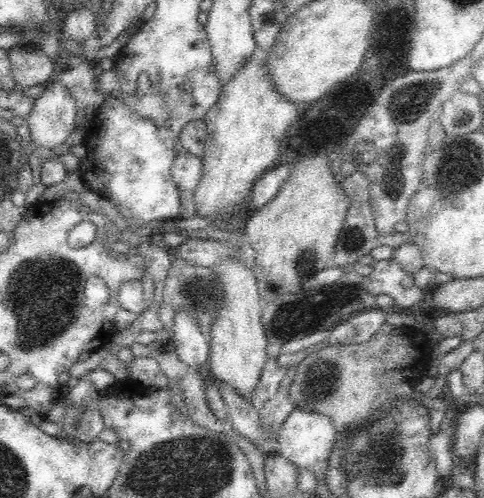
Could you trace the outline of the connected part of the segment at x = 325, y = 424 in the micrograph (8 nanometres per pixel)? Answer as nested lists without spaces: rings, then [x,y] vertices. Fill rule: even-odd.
[[[295,407],[278,432],[278,455],[293,463],[298,469],[312,473],[316,480],[322,482],[328,466],[328,454],[336,442],[336,434],[338,432],[329,416],[302,411]]]

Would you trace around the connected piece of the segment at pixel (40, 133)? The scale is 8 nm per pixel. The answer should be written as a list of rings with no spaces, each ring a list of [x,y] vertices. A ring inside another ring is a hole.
[[[53,77],[45,85],[43,94],[35,99],[26,118],[25,124],[31,132],[29,143],[45,154],[64,144],[75,129],[78,114],[69,89]]]

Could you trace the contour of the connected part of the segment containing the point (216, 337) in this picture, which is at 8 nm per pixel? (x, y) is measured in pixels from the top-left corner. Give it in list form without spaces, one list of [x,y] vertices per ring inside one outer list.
[[[226,259],[211,268],[219,278],[222,290],[222,310],[212,324],[209,338],[209,363],[212,374],[244,399],[253,397],[260,382],[262,370],[269,360],[267,337],[261,322],[260,282],[254,277],[250,265],[242,259]]]

